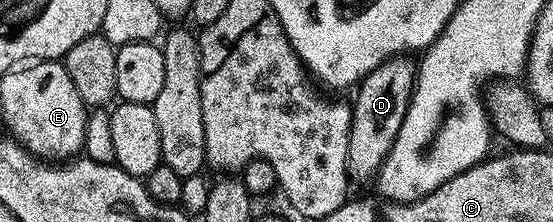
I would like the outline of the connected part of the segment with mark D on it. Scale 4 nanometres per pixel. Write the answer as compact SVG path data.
M396 56L391 59L388 59L386 62L383 62L382 65L377 67L373 72L366 74L363 78L362 82L359 83L357 89L354 91L355 94L355 102L353 101L353 105L351 106L351 131L349 132L349 152L347 153L347 177L350 179L352 183L355 182L367 182L376 177L379 171L383 167L383 162L389 156L389 152L393 148L393 144L397 140L397 132L401 128L401 124L405 120L405 112L407 111L407 105L411 102L411 93L415 90L415 75L417 73L417 66L414 61L407 61L404 57Z

